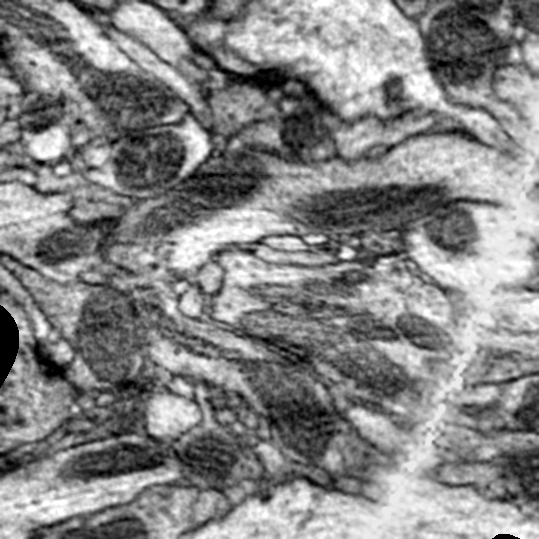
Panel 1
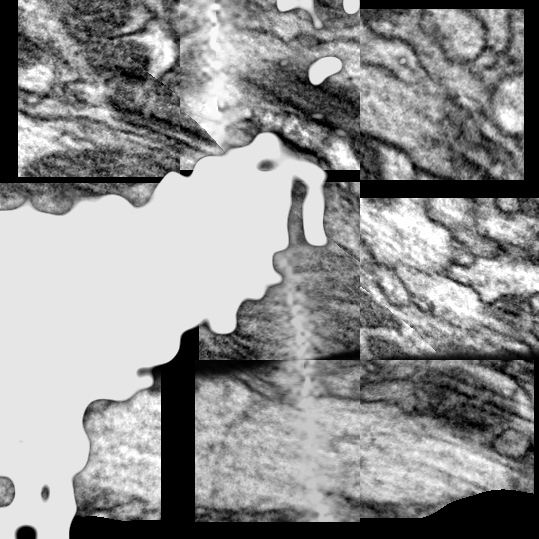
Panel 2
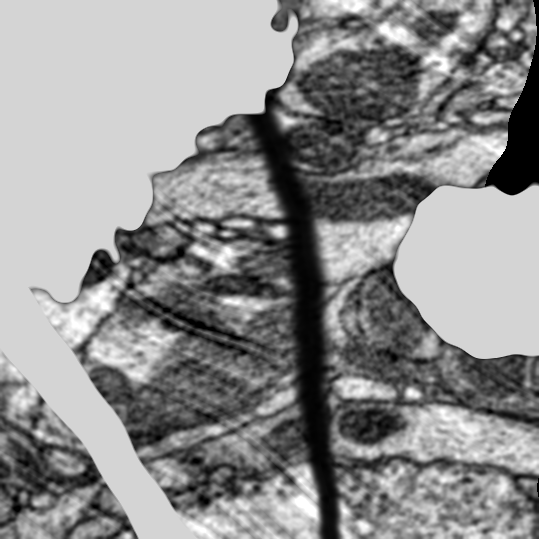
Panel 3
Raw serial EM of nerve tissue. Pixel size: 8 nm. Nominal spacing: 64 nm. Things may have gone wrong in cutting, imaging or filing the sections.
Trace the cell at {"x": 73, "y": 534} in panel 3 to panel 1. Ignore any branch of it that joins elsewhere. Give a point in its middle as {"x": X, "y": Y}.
{"x": 483, "y": 477}

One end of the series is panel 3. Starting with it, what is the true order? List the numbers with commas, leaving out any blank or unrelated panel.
3, 2, 1

